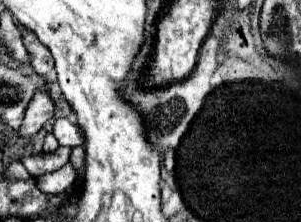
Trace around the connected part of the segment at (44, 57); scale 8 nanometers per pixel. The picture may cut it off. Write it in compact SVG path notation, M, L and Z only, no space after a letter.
M29 29L23 31L23 43L25 43L25 49L31 57L31 65L37 71L37 75L41 75L41 77L49 75L49 71L53 69L53 57L51 57L49 49L43 43L39 43L39 39Z

